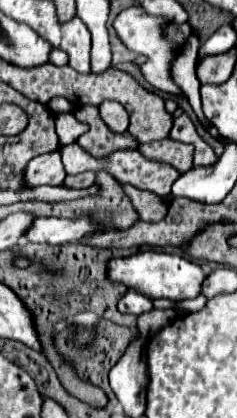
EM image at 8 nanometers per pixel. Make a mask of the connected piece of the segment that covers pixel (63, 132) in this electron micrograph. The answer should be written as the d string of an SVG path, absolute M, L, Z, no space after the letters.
M72 111L56 115L56 133L60 137L60 145L74 143L86 131L88 131L88 125L80 123Z

